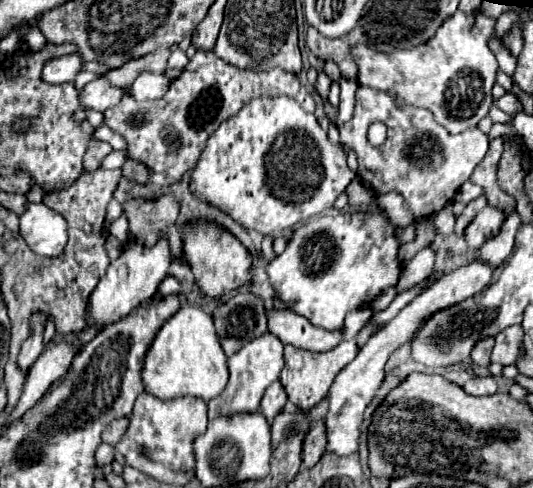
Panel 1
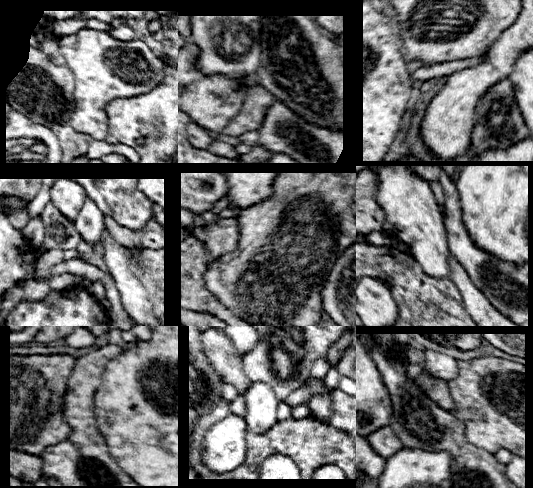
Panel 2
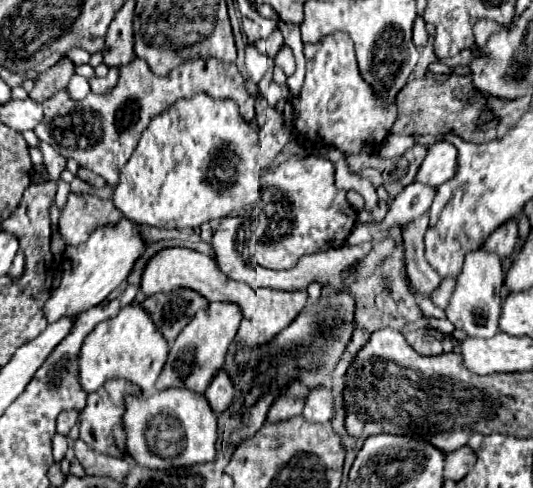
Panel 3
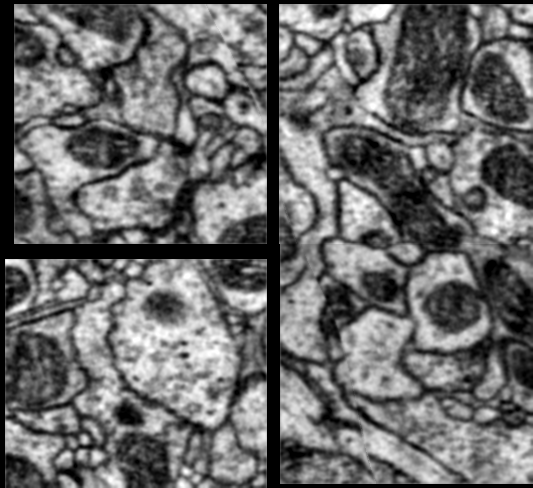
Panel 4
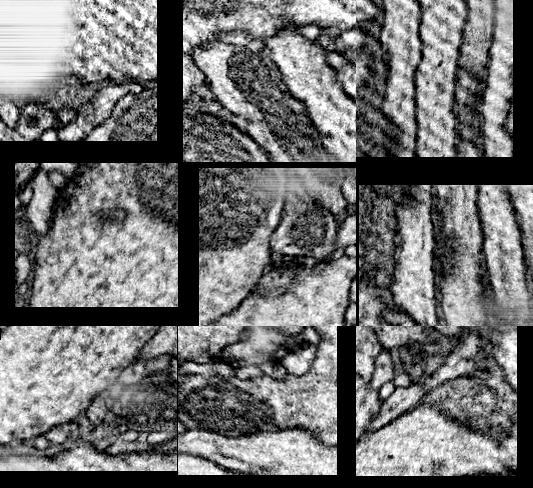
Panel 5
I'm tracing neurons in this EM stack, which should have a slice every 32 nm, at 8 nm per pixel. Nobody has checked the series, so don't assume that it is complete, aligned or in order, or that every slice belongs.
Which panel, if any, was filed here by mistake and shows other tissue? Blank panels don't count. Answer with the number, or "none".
5

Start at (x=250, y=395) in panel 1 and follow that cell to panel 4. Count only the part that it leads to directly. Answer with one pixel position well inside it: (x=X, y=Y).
(x=372, y=272)

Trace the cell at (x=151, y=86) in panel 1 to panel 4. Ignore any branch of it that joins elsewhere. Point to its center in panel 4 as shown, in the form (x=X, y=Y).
(x=97, y=456)

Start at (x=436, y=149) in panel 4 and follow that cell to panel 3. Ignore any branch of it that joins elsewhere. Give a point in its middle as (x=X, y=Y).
(x=318, y=408)

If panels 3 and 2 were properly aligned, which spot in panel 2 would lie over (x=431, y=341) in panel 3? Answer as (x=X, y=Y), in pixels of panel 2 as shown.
(x=223, y=236)

